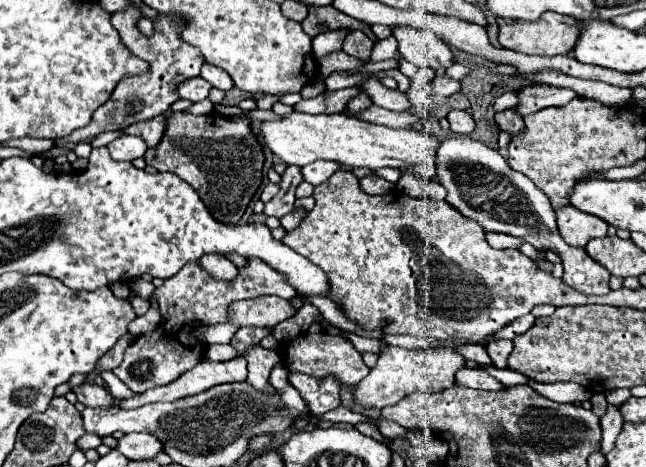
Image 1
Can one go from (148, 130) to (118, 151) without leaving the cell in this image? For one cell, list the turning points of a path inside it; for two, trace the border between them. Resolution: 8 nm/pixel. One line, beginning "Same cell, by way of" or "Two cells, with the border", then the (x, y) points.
Two cells, with the border (124, 134), (141, 137), (146, 142), (146, 145), (149, 148)

